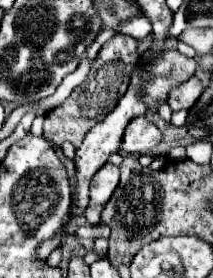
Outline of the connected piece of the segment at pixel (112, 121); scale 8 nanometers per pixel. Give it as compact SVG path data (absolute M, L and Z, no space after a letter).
M135 69L133 71L133 77L131 77L131 85L127 89L127 93L123 95L123 99L117 103L117 107L99 123L95 125L83 139L81 147L77 149L77 155L75 155L75 175L73 175L73 181L75 181L75 199L73 199L73 205L71 205L71 215L69 219L81 215L87 207L87 201L89 201L89 181L91 177L99 171L99 167L103 167L109 159L111 153L117 153L119 147L121 147L121 137L123 137L123 131L127 127L127 123L137 117L137 115L145 115L147 113L147 107L143 107L143 101L139 99L139 83L143 83L143 79L139 79L139 71Z

